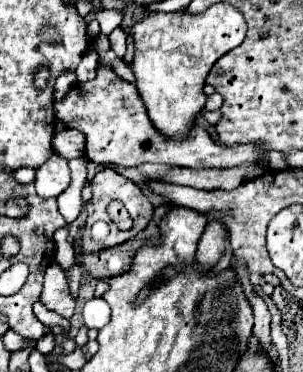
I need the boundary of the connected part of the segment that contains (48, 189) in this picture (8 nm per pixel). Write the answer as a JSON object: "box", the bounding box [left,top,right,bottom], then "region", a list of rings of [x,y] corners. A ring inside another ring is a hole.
{"box":[36,156,70,198],"region":[[[50,156],[36,172],[36,192],[42,198],[58,198],[70,184],[70,168],[64,158]]]}

